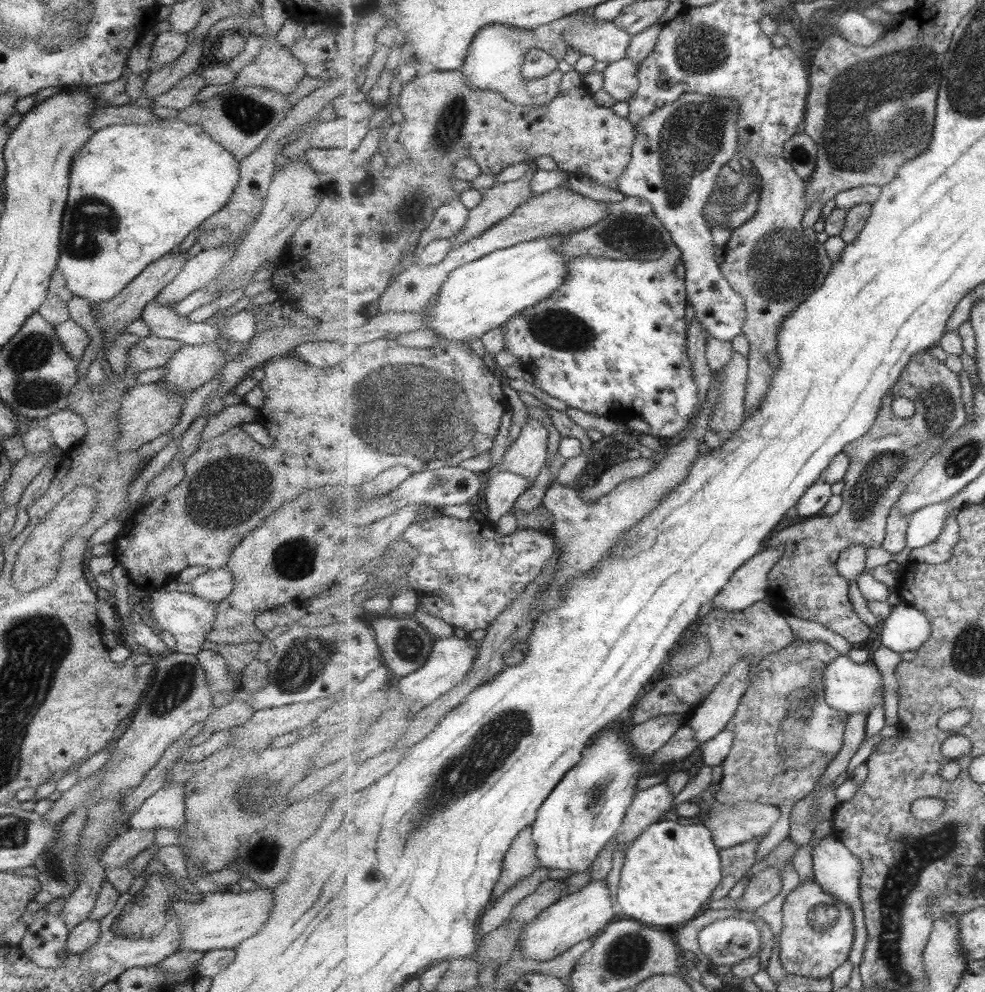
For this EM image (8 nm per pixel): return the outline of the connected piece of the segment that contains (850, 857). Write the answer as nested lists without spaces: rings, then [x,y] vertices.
[[[834,831],[829,837],[814,849],[815,875],[817,882],[827,891],[827,894],[838,896],[842,902],[852,906],[856,914],[856,941],[855,949],[851,953],[850,963],[854,966],[861,966],[865,960],[865,953],[870,938],[867,924],[867,909],[862,900],[862,878],[864,866],[862,859],[850,851],[850,848],[839,840],[838,832]]]

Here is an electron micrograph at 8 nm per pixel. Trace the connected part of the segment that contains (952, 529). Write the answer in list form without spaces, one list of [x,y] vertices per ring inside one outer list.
[[[960,510],[950,512],[950,518],[946,520],[946,528],[943,529],[942,536],[936,542],[932,542],[924,548],[913,548],[908,557],[909,563],[915,561],[940,565],[952,560],[954,550],[956,550],[958,542],[962,540],[961,524],[958,520],[960,512]]]

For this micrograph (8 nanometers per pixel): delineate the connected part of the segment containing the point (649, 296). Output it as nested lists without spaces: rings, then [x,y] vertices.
[[[672,243],[668,251],[664,251],[662,255],[654,258],[616,260],[594,255],[570,258],[568,270],[572,270],[572,273],[568,275],[568,281],[560,287],[559,292],[554,293],[552,297],[540,302],[540,304],[512,317],[509,325],[506,326],[507,352],[517,356],[519,362],[530,370],[537,388],[556,399],[561,399],[568,404],[569,408],[578,408],[586,413],[604,415],[608,418],[627,419],[628,417],[640,416],[651,426],[649,433],[652,433],[653,436],[664,441],[678,436],[684,431],[684,427],[688,427],[694,421],[694,417],[698,416],[696,412],[700,405],[698,382],[696,382],[693,372],[693,361],[689,356],[688,348],[690,328],[688,322],[686,322],[689,302],[688,280],[680,278],[678,273],[678,263],[682,258],[683,250],[676,243]]]

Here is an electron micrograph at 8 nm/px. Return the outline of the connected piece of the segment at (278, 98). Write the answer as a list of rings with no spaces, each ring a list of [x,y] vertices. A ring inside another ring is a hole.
[[[235,84],[230,86],[230,89],[216,93],[216,96],[210,98],[206,103],[199,103],[198,101],[192,103],[188,108],[182,110],[172,110],[172,108],[164,108],[164,106],[156,106],[151,109],[150,100],[144,101],[144,106],[148,107],[158,118],[178,118],[178,120],[184,120],[191,126],[201,126],[204,131],[216,141],[220,143],[222,147],[228,149],[228,152],[232,153],[232,156],[236,157],[238,161],[246,158],[246,155],[254,152],[268,135],[270,135],[278,126],[283,124],[286,118],[286,114],[293,108],[290,103],[288,103],[289,95],[284,94],[278,90],[274,89],[262,89],[261,86],[250,86],[250,85],[238,85]]]

